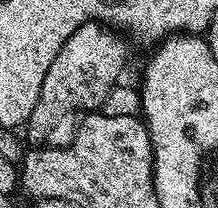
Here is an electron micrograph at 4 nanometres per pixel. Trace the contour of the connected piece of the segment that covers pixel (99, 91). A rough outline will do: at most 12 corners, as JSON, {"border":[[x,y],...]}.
{"border":[[88,20],[63,43],[25,125],[70,144],[127,64],[116,29]]}

